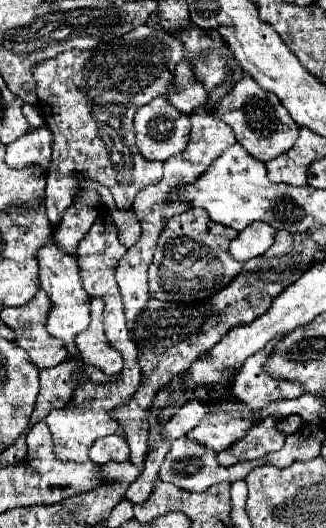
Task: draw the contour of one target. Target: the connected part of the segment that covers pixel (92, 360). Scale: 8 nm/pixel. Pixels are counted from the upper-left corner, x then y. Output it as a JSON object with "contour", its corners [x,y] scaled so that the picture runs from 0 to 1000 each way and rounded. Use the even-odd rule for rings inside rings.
{"contour":[[[282,568],[276,572],[282,595],[276,595],[276,617],[233,636],[233,659],[252,674],[252,686],[270,693],[307,697],[319,708],[368,708],[374,697],[374,674],[344,659],[319,636],[319,568]]]}

